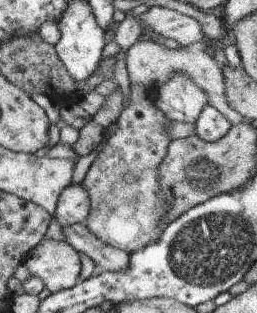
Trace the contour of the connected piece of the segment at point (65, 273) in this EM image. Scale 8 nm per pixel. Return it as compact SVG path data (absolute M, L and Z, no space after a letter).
M43 239L24 259L32 276L43 281L45 294L72 289L81 275L80 254L67 241Z

